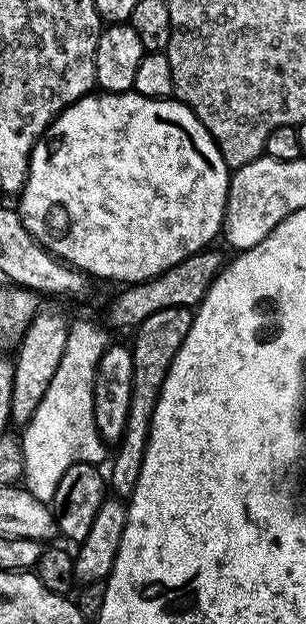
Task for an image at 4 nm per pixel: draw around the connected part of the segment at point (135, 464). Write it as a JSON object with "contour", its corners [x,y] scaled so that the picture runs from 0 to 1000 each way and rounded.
{"contour":[[[572,492],[569,495],[516,495],[493,508],[477,508],[454,524],[441,526],[444,537],[425,545],[431,559],[431,635],[425,636],[425,662],[412,668],[412,688],[399,694],[379,731],[363,731],[366,750],[346,755],[346,774],[363,792],[379,796],[425,796],[451,777],[451,764],[464,764],[464,739],[477,732],[484,696],[497,686],[503,655],[516,649],[516,636],[529,630],[529,617],[542,611],[542,598],[556,598],[556,585],[595,559],[595,546],[608,546],[608,534],[621,534],[631,494]]]}

